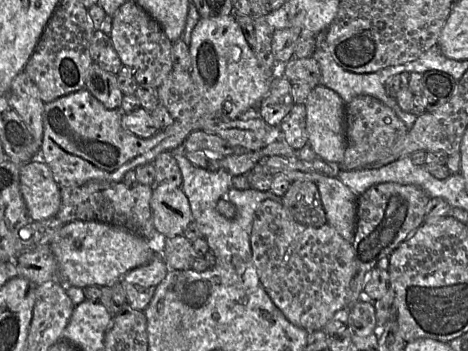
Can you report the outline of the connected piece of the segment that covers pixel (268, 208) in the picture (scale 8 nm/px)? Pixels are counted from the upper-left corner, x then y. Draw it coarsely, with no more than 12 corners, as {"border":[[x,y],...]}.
{"border":[[268,199],[252,258],[292,324],[321,330],[347,305],[353,243]]}

